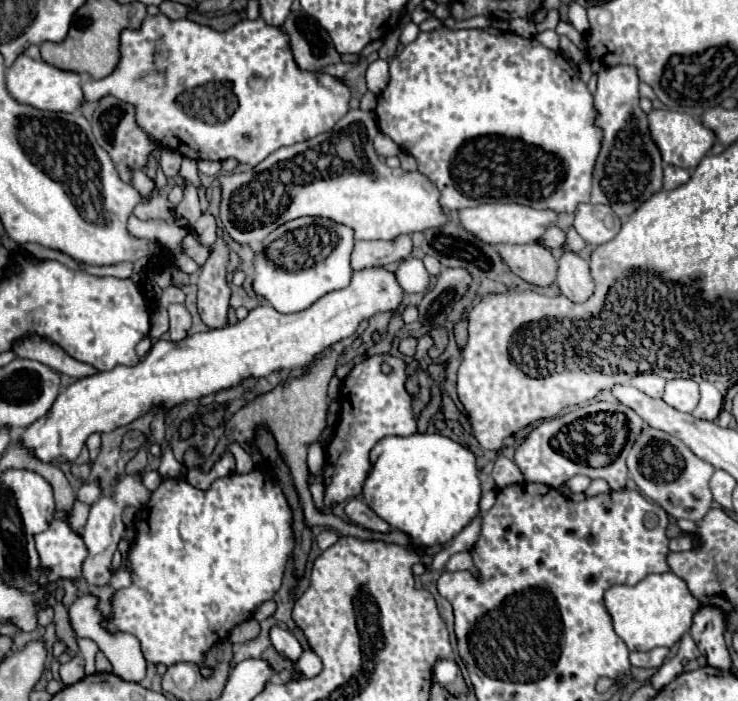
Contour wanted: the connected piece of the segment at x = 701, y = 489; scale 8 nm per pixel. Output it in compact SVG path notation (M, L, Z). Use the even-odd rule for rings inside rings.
M647 428L647 430L643 430L641 436L639 436L639 440L635 442L635 448L631 450L631 454L629 454L629 458L627 458L627 468L629 468L631 478L633 478L635 484L639 486L641 494L643 494L645 498L653 500L655 504L659 504L659 506L661 506L669 516L673 516L675 520L685 518L685 520L699 522L699 520L703 520L703 516L711 510L713 496L711 496L711 490L709 490L709 480L711 480L715 468L713 468L709 462L697 458L697 456L695 456L695 454L693 454L693 452L691 452L681 440L675 440L673 436L667 436L665 432L659 432L659 430L655 430L655 428ZM653 440L669 442L669 444L681 454L681 458L683 458L683 462L685 462L685 468L681 470L681 474L679 474L675 480L671 480L671 482L655 482L655 480L649 480L649 478L645 478L645 476L641 474L641 468L639 468L641 452L643 452L643 448L645 448L647 444L651 444Z

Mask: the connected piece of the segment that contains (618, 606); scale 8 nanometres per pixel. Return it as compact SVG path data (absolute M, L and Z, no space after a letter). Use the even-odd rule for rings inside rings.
M673 572L649 574L635 586L611 586L605 592L605 606L613 618L615 632L629 650L651 650L655 646L671 648L691 628L691 618L699 610L699 600L689 592L683 578Z

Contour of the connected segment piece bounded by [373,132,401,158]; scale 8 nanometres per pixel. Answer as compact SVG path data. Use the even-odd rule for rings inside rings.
M381 132L375 136L373 144L375 144L375 152L379 152L379 156L385 156L385 158L387 156L397 156L401 152L401 148L389 136L385 136Z

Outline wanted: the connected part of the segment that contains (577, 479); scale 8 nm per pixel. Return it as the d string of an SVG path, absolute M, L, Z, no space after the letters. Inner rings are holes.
M573 476L571 480L567 480L565 482L565 486L573 492L573 494L577 494L577 492L585 492L587 490L587 486L589 486L589 478L587 476Z

